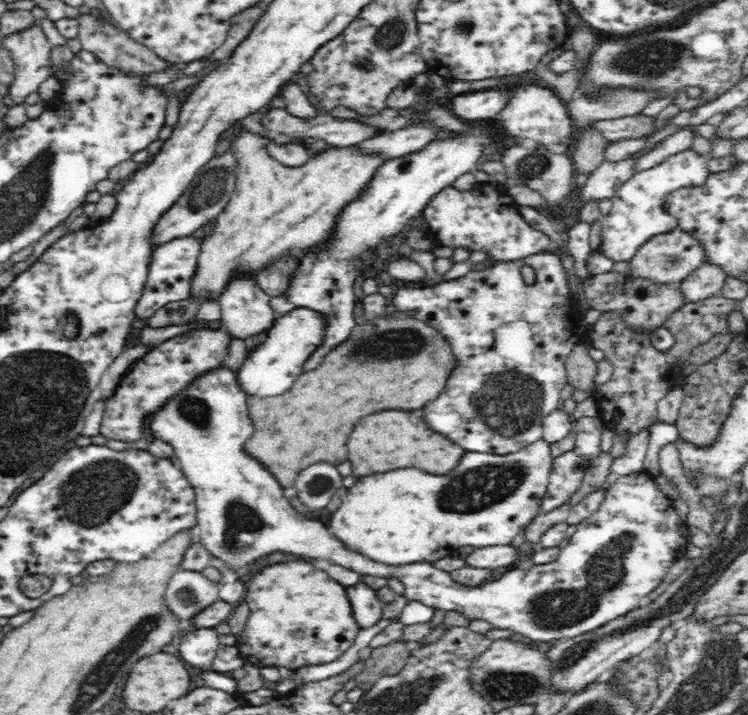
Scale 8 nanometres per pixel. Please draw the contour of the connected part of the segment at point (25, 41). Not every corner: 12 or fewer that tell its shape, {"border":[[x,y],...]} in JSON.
{"border":[[40,26],[4,37],[14,78],[4,92],[22,106],[51,76]]}

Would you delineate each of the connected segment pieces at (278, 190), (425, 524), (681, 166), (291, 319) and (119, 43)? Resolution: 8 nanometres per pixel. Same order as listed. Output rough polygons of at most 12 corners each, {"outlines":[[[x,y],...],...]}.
{"outlines":[[[235,129],[234,194],[190,302],[338,241],[390,158],[355,144],[287,167]],[[540,440],[350,488],[327,533],[390,567],[505,545],[535,518]],[[691,148],[637,171],[600,220],[598,254],[629,262],[678,229],[663,196],[702,188],[708,156]],[[277,315],[237,373],[256,396],[286,392],[322,346],[332,317]],[[91,14],[78,16],[81,48],[139,73],[170,63]]]}

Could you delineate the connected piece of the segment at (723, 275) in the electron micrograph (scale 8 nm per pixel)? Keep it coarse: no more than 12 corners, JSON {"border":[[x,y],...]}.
{"border":[[708,262],[681,288],[687,303],[719,295],[731,274]]}

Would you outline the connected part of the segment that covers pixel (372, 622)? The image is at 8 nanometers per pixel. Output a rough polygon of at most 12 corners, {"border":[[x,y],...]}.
{"border":[[363,582],[346,588],[352,618],[360,631],[384,618],[386,605]]}

